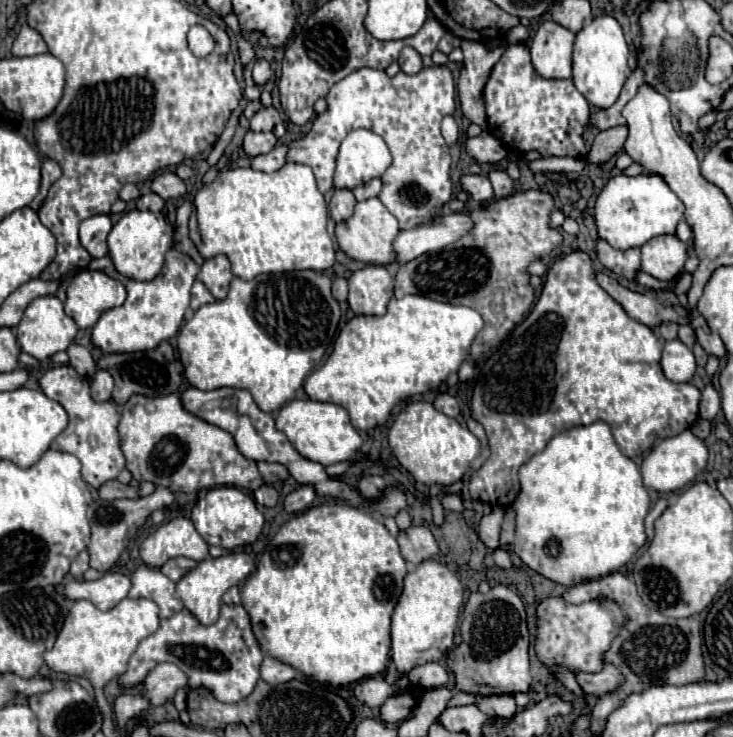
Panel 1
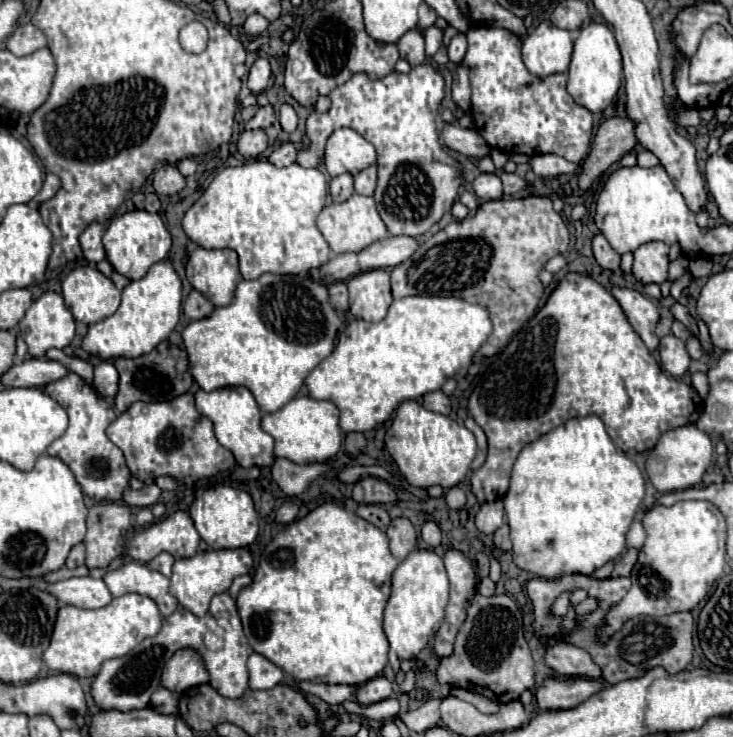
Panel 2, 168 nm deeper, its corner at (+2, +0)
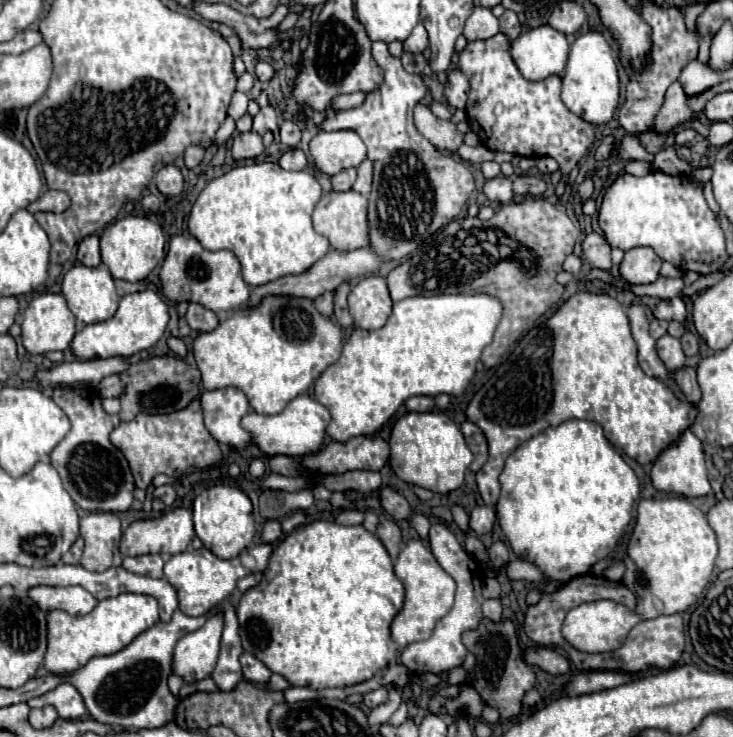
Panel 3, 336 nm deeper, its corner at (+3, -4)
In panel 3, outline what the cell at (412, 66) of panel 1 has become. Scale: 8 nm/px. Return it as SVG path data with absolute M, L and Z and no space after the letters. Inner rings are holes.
M418 23L418 25L414 27L414 31L410 33L410 37L404 41L404 51L422 53L426 47L428 47L428 33L426 33L424 25Z

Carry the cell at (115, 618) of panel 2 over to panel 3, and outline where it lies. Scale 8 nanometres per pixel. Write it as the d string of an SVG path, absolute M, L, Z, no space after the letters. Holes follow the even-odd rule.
M120 593L96 603L96 607L82 617L72 617L66 611L48 613L48 651L44 667L54 675L68 675L88 659L98 655L112 655L124 649L136 635L158 623L158 601L152 595Z

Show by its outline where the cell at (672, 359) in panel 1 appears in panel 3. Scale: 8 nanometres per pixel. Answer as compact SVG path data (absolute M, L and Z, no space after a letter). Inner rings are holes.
M668 333L662 335L656 341L656 349L658 349L658 355L668 369L680 369L684 365L684 359L686 359L684 351L680 347L680 341L674 339L672 335L668 335Z

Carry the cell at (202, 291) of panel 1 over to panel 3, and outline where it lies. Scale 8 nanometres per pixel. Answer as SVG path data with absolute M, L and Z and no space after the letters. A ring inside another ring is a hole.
M190 303L190 305L188 305L188 311L186 311L184 319L186 319L186 323L190 325L190 329L196 331L196 333L212 331L212 329L216 329L216 325L220 323L214 311L210 311L210 309L206 309L206 307L198 305L198 303Z

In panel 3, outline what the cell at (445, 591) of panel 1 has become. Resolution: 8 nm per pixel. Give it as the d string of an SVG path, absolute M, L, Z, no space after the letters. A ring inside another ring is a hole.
M420 539L406 541L406 547L400 551L400 555L398 555L396 563L394 563L394 573L404 583L406 599L404 599L402 611L396 615L396 619L392 623L392 639L400 647L406 647L408 643L424 641L424 639L428 639L432 635L434 625L450 611L450 607L454 603L456 583L438 565L432 551Z

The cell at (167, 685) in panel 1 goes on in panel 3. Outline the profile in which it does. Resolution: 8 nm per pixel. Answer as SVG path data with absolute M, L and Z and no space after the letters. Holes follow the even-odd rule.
M214 613L200 629L184 635L176 643L172 669L176 675L184 677L186 683L200 681L214 671L220 651L222 625L224 617L220 613Z

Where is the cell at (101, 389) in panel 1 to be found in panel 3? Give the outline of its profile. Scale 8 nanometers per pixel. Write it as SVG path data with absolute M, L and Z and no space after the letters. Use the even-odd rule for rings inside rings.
M110 375L110 377L102 379L102 383L98 385L98 391L100 391L100 397L120 397L124 387L122 387L118 375Z

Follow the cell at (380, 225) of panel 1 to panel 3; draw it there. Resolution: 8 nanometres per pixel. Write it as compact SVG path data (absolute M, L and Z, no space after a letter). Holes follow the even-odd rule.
M328 191L320 197L314 207L312 221L314 229L328 237L330 245L338 251L354 251L360 247L368 247L368 219L366 219L368 199L356 191Z

